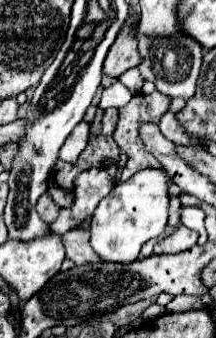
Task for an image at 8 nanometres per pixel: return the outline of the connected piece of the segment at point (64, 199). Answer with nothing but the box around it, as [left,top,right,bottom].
[48,179,75,207]

